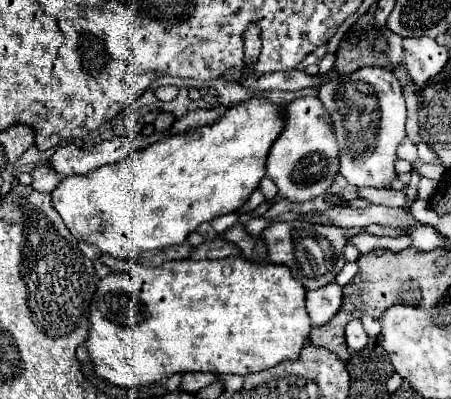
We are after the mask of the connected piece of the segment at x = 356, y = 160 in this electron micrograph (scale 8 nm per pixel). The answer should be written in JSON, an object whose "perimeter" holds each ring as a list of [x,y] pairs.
{"perimeter":[[[378,66],[360,68],[318,88],[320,102],[332,114],[340,144],[340,174],[354,186],[388,188],[396,176],[396,148],[406,138],[406,104],[396,76]]]}

